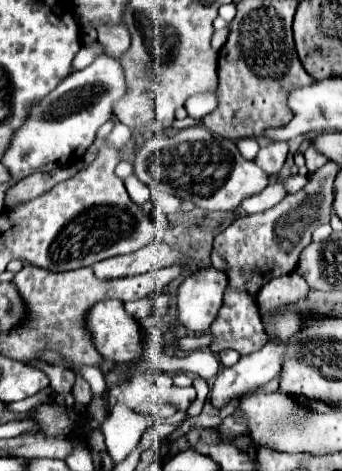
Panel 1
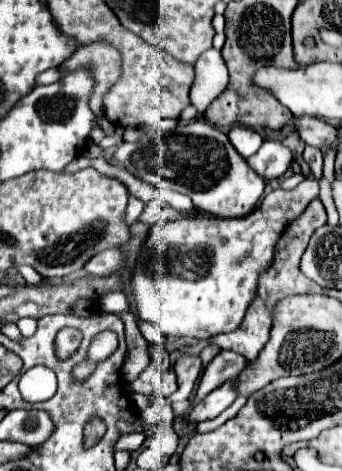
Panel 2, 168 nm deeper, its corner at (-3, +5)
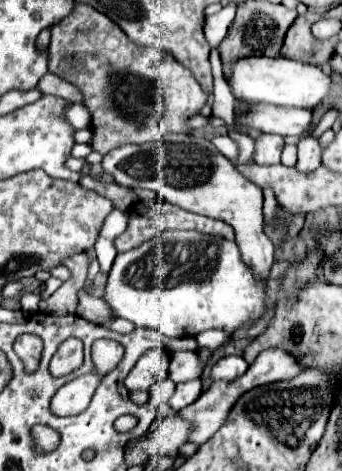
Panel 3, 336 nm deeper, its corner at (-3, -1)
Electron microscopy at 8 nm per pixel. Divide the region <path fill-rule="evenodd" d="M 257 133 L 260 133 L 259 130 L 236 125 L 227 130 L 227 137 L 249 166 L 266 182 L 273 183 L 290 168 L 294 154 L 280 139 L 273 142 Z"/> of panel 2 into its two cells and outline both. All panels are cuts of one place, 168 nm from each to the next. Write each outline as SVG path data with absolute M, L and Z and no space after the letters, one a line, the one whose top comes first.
M236 125L227 130L227 137L242 158L253 157L263 144L265 136L259 136L259 130L243 125Z
M265 137L259 151L253 154L253 157L246 158L253 170L269 182L275 182L283 173L290 168L294 154L291 150L282 144L280 139L276 142Z

